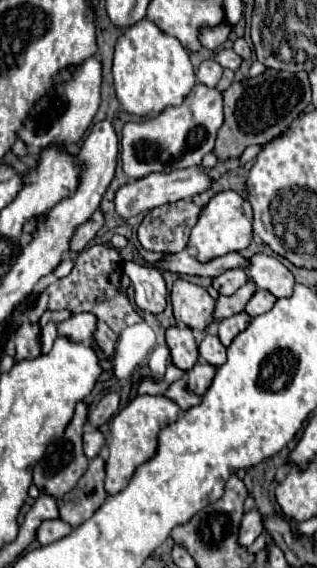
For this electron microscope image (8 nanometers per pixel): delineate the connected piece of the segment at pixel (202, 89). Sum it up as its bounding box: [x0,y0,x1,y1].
[121,83,223,179]

